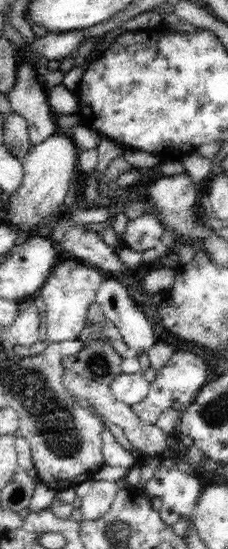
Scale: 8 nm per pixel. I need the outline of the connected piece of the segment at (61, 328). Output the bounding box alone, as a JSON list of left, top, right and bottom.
[39,258,104,342]

